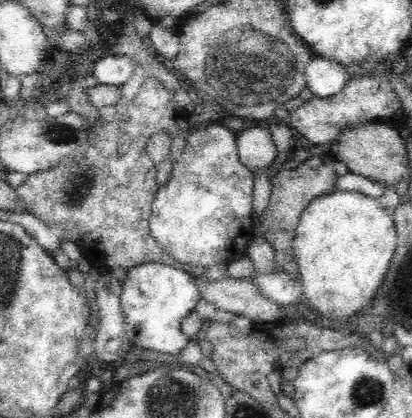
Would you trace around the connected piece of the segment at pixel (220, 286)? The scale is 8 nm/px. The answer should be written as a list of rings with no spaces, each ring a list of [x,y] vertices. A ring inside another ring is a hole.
[[[203,275],[194,277],[194,282],[201,299],[210,301],[220,311],[244,315],[254,325],[278,322],[280,317],[281,320],[285,317],[283,307],[262,295],[250,277],[212,281]]]

